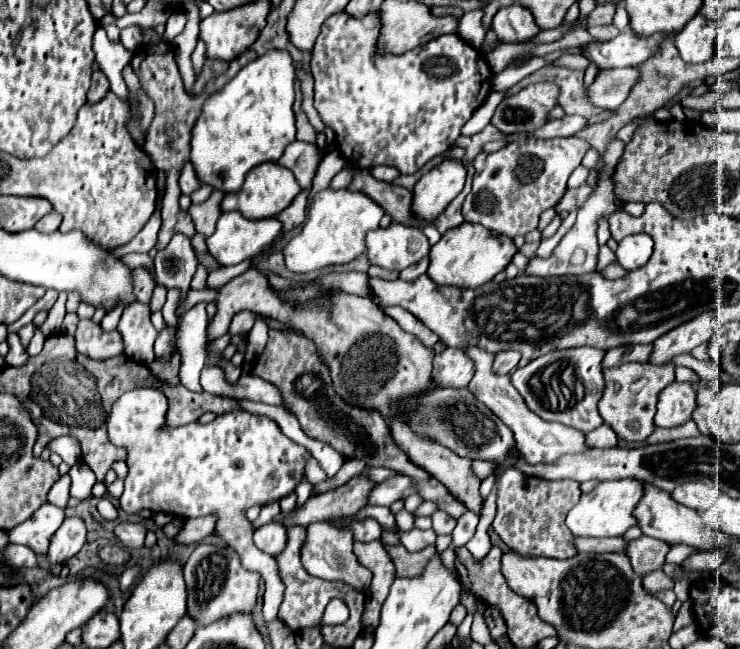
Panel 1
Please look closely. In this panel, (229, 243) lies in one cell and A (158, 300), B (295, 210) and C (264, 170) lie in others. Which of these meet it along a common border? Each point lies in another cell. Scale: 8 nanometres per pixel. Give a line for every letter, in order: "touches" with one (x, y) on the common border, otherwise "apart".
A: apart
B: touches (282, 223)
C: touches (249, 217)

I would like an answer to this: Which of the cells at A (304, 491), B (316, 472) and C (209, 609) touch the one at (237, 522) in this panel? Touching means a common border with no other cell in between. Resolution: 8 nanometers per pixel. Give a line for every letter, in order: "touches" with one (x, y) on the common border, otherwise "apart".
A: touches (299, 483)
B: touches (305, 466)
C: touches (240, 561)

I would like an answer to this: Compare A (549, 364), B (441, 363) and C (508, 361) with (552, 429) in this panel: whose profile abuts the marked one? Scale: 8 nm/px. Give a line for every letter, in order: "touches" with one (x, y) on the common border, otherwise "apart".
A: touches (537, 414)
B: touches (473, 365)
C: touches (494, 371)

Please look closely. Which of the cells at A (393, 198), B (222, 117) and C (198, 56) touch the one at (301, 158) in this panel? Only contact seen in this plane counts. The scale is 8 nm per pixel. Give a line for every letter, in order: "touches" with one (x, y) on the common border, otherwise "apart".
A: apart
B: touches (285, 148)
C: apart

